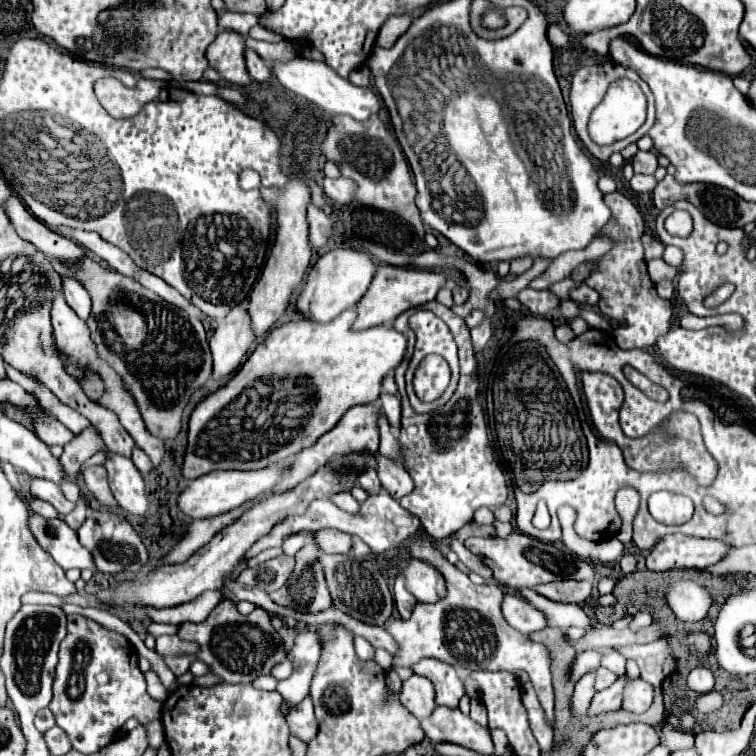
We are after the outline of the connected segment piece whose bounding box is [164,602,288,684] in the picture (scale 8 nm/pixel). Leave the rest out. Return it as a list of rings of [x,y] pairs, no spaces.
[[[222,602],[218,604],[212,614],[200,622],[186,622],[178,626],[178,638],[186,640],[186,642],[198,642],[200,650],[196,654],[188,654],[188,656],[168,656],[164,658],[166,666],[176,674],[182,676],[184,672],[188,672],[188,666],[192,660],[202,660],[210,666],[210,670],[224,682],[228,684],[240,684],[240,682],[252,682],[254,678],[262,676],[262,674],[270,674],[270,670],[284,662],[288,656],[288,650],[280,638],[280,632],[272,626],[270,622],[270,614],[262,608],[252,610],[248,616],[242,616],[236,612],[236,604],[234,602]]]

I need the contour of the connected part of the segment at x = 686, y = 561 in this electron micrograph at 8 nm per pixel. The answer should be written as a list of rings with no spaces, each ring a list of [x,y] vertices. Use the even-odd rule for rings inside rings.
[[[670,534],[662,538],[646,556],[646,568],[666,572],[670,568],[708,568],[730,552],[728,542],[710,538],[692,538],[684,534]]]

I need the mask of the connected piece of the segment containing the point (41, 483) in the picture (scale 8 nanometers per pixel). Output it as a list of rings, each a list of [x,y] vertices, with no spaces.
[[[32,476],[28,478],[28,484],[30,484],[30,492],[34,498],[50,502],[60,514],[68,514],[74,508],[74,504],[64,498],[62,490],[58,490],[58,484],[42,480],[42,478],[32,478]]]

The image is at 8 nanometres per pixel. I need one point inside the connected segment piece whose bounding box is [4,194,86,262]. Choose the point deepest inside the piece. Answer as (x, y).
(26, 226)

